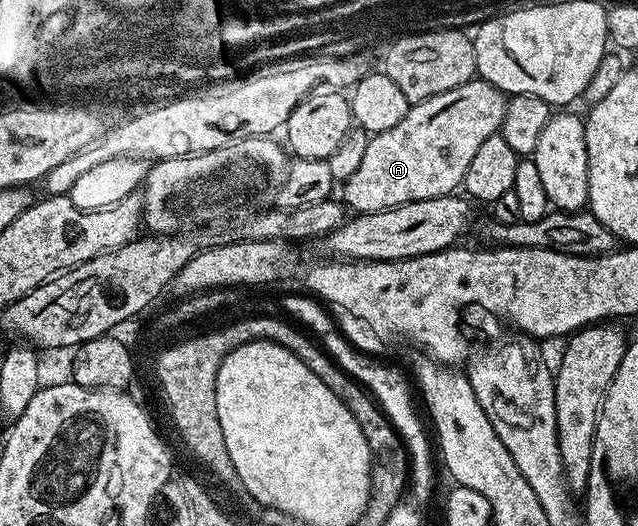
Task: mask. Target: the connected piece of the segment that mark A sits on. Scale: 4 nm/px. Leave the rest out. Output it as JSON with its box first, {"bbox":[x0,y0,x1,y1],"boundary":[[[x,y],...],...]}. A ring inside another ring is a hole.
{"bbox":[340,78,508,214],"boundary":[[[481,78],[470,80],[464,86],[456,86],[456,90],[448,90],[444,94],[436,94],[419,104],[411,104],[408,114],[404,114],[404,118],[400,122],[396,122],[396,126],[392,126],[392,130],[375,132],[370,136],[368,150],[364,150],[364,159],[360,162],[359,169],[356,170],[356,174],[352,174],[352,178],[348,178],[341,185],[342,193],[340,193],[340,199],[342,203],[346,205],[351,213],[361,214],[363,212],[379,212],[389,208],[399,208],[408,202],[420,202],[428,198],[440,198],[441,196],[457,193],[463,187],[466,175],[468,174],[468,165],[472,163],[476,150],[480,150],[480,146],[483,145],[486,138],[495,135],[501,129],[507,107],[508,100],[504,93],[498,88],[493,88],[489,82]]]}

